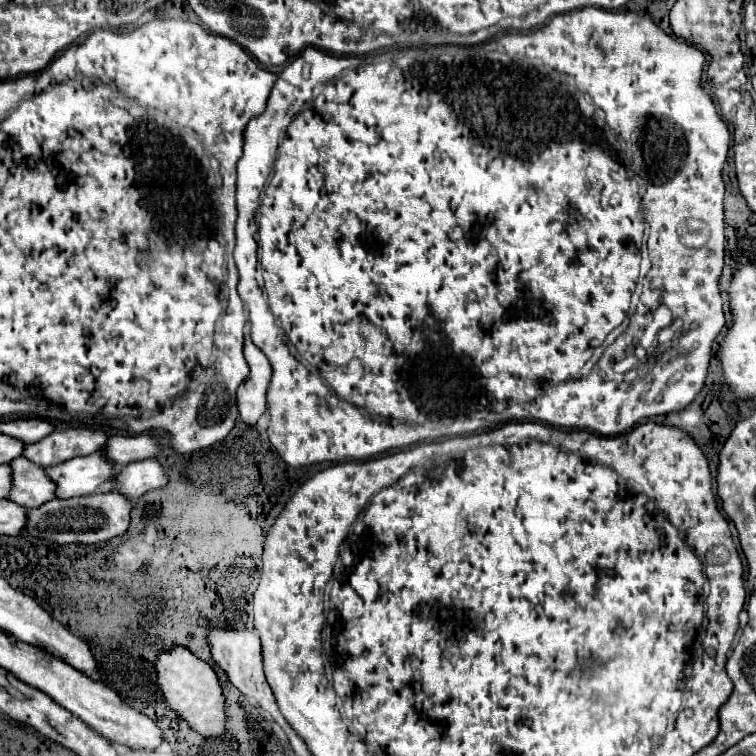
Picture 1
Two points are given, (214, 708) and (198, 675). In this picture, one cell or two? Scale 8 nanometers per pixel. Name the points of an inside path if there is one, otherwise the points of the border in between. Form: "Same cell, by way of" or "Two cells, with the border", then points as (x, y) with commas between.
Same cell, by way of (206, 692)

